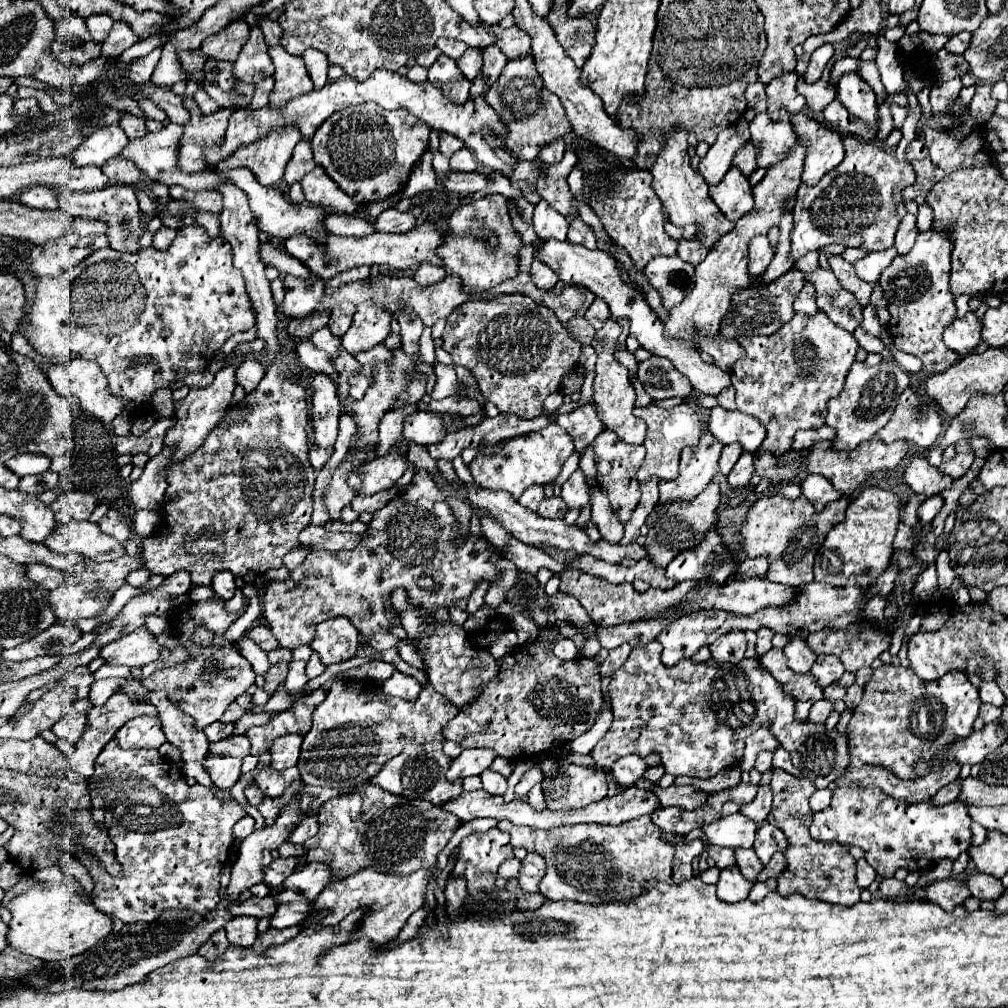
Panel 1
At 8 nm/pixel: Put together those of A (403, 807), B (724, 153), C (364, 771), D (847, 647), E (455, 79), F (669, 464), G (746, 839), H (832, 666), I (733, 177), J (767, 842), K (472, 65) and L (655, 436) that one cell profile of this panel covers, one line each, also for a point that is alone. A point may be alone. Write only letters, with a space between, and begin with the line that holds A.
A
B
C
D
E
F L
G
H
I
J
K

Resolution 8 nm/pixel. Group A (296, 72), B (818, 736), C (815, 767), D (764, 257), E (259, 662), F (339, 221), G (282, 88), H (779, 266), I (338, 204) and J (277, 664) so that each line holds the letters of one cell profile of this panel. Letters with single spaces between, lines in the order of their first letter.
A G
B C
D
E
F
H
I
J

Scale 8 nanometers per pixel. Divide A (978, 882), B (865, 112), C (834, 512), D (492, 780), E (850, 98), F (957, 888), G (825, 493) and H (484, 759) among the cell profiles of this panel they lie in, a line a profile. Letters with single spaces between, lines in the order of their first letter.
A
B E
C
D
F
G
H

